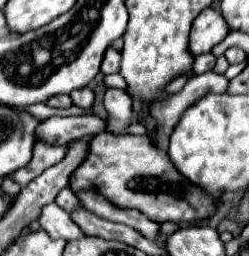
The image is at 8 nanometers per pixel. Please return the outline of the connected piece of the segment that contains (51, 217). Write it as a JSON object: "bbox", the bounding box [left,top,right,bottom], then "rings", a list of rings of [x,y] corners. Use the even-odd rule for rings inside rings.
{"bbox":[38,204,84,240],"rings":[[[46,204],[38,216],[38,222],[42,230],[50,234],[50,238],[62,238],[62,240],[78,240],[84,236],[84,232],[72,222],[70,214],[62,210],[58,204]]]}

